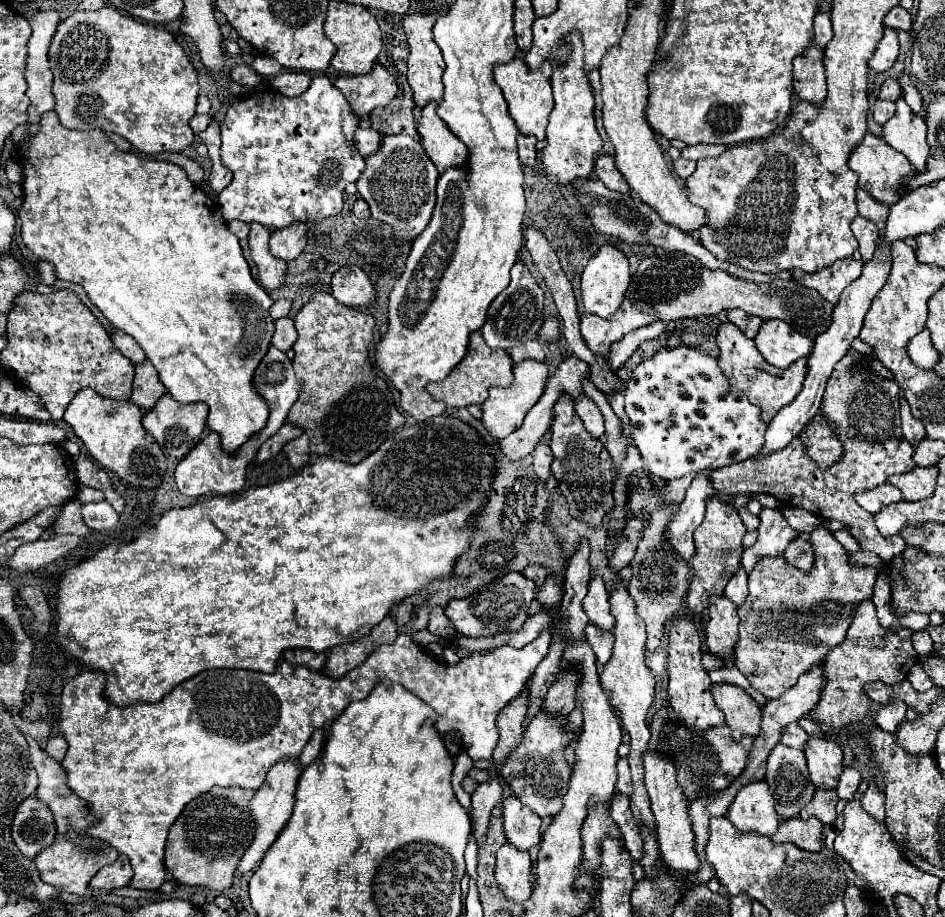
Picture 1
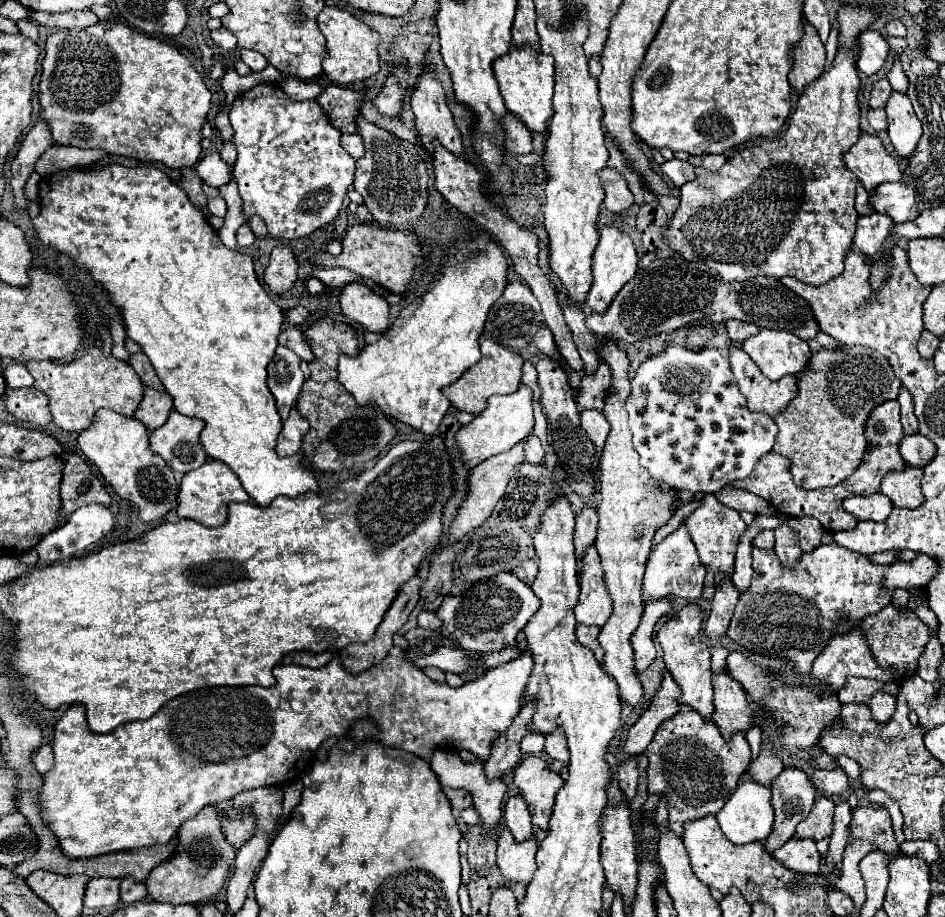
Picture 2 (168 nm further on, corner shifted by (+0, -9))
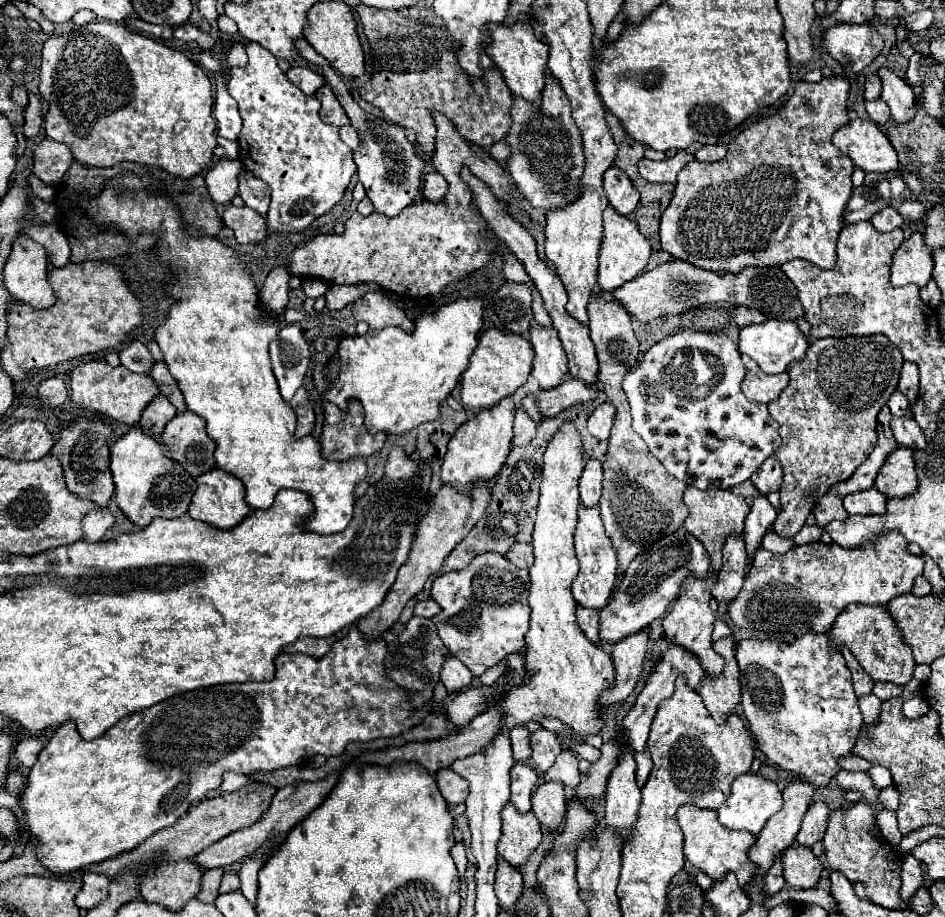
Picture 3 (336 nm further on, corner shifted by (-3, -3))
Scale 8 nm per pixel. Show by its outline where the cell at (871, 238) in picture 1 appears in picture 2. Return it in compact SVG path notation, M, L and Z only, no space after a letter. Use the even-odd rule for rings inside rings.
M873 212L873 214L867 214L867 216L859 216L857 232L855 232L855 238L853 238L855 248L859 248L869 258L879 256L883 242L891 234L893 226L895 226L895 222L885 214Z

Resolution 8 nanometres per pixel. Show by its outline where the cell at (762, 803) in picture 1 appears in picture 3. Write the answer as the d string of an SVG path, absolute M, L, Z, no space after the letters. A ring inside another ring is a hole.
M746 772L746 774L738 776L732 782L732 794L720 806L718 820L728 830L746 830L746 832L756 836L764 828L768 818L774 816L780 808L782 808L782 792L780 792L780 788L774 782L770 782L770 780L762 780L762 776L758 776L758 774Z

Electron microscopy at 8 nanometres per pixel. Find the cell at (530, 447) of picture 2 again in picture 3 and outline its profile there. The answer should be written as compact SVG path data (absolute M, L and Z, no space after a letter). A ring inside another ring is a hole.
M518 404L516 420L514 420L514 444L516 446L526 446L534 436L536 436L536 422Z

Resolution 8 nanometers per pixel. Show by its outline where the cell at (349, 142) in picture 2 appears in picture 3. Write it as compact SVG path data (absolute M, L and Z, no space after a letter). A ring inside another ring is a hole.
M352 126L340 128L340 138L342 138L342 142L344 142L346 146L350 146L352 150L356 150L356 148L358 148L358 144L360 144L360 140L358 140L358 134L356 134L356 130L354 130Z

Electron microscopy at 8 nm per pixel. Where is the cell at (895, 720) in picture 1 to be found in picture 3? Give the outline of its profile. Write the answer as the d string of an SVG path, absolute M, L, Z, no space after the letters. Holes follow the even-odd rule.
M876 682L874 684L874 690L872 690L882 702L890 700L890 698L896 698L902 694L902 686L896 686L892 682Z

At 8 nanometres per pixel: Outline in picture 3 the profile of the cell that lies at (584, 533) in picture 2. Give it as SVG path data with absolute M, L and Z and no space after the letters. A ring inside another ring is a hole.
M590 460L580 478L580 502L584 506L598 506L602 496L602 464Z

